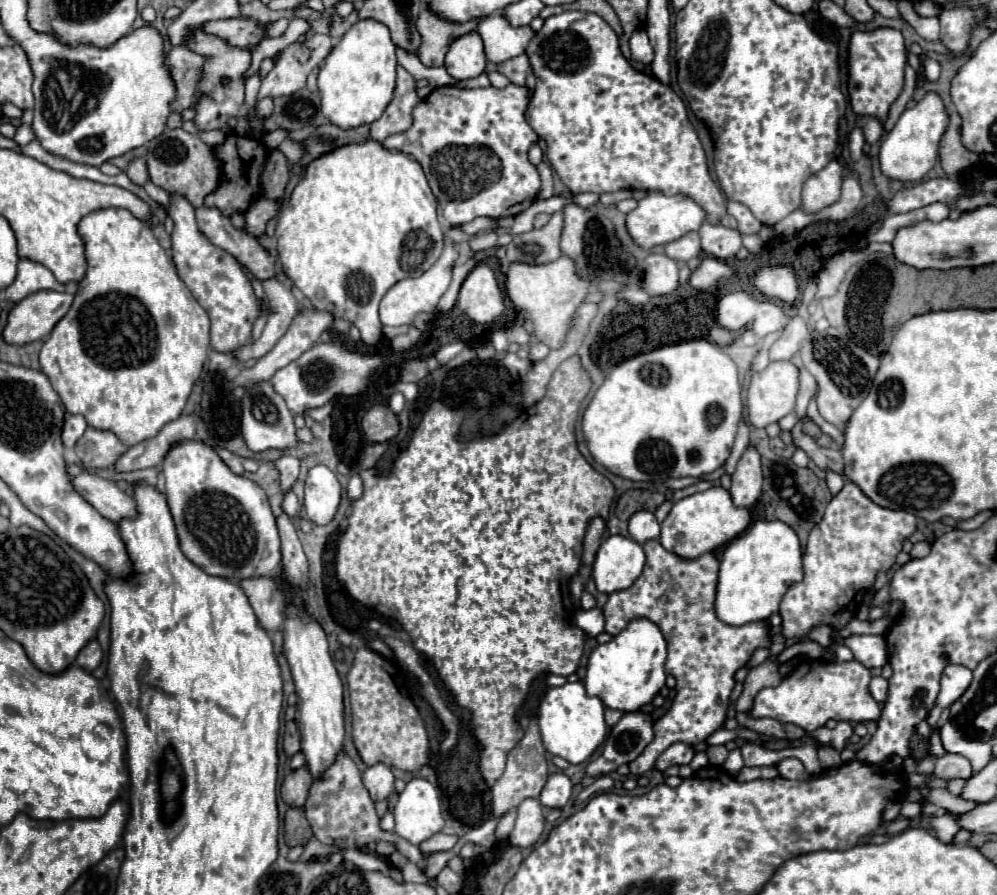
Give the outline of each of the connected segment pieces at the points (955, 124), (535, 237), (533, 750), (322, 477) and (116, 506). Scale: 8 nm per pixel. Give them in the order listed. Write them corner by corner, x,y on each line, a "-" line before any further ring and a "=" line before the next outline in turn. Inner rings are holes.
951,114
949,128
945,130
941,144
939,144
939,160
943,166
943,172
947,176
957,176
963,170
969,170
977,164
979,156
975,152
969,152
961,144
961,118
959,114
=
555,212
547,226
525,234
517,234
515,240
507,246
507,260
523,264
547,264
557,260
561,256
561,228
563,214
=
531,720
521,742
509,752
503,776
491,788
491,792
493,792
493,816
501,816
501,814
509,812
511,808
517,808
527,798
539,798
539,794
547,782
547,758
545,758
545,754
547,752
543,748
541,738
539,738
537,722
=
315,466
305,480
305,512
307,518
317,524
329,524
341,504
341,484
327,466
=
67,464
69,478
75,486
75,490
107,520
113,524
119,524
121,520
133,520
139,516
135,498
121,490
115,482
109,482
105,478
99,478
95,474
89,474
87,470

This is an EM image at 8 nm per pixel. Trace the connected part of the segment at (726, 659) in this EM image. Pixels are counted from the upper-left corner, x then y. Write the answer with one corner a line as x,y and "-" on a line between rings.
659,540
645,542
643,550
647,556
643,574
631,588
609,594
611,598
603,606
605,632
615,636
629,620
639,616
657,624
667,640
669,656
665,672
675,676
677,696
667,714
653,724
653,740
633,762
629,762
629,772
633,776
653,770
657,756
671,744
685,742
694,746
723,728
735,686
735,672
751,660
757,648
767,648
771,644
769,620
729,626
717,618
713,604
717,594
719,560
713,552
705,552
697,558
681,558
665,550

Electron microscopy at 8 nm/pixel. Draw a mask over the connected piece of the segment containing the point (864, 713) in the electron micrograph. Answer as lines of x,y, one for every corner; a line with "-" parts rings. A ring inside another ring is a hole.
805,660
795,668
795,680
784,677
779,686
762,690
762,717
772,717
783,724
797,724
807,732
825,726
831,718
849,722
877,722
881,718
881,708
867,690
869,678
871,672
859,662

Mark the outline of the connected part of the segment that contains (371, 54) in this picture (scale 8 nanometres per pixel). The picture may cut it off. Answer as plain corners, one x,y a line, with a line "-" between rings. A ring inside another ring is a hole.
373,20
355,22
331,50
319,72
319,92
325,118
343,130
359,128
381,118
393,98
395,68
395,44
389,38
389,28

